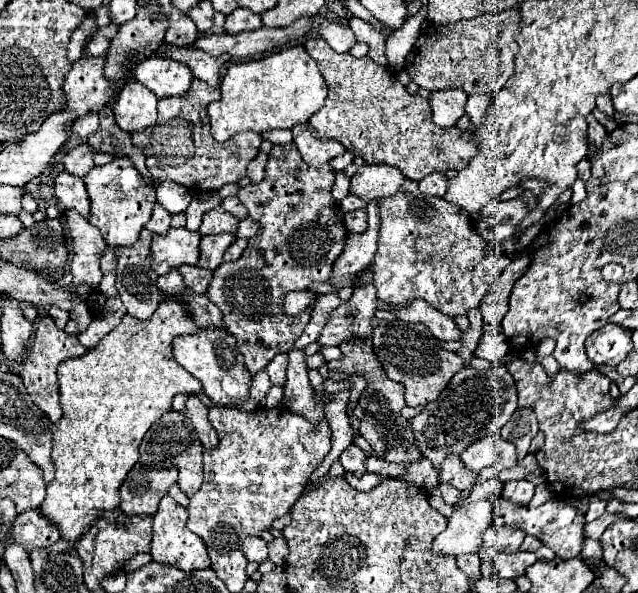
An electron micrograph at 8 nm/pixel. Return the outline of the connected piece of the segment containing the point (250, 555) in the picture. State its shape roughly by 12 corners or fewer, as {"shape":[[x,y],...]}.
{"shape":[[247,537],[243,553],[249,561],[267,559],[267,541]]}

